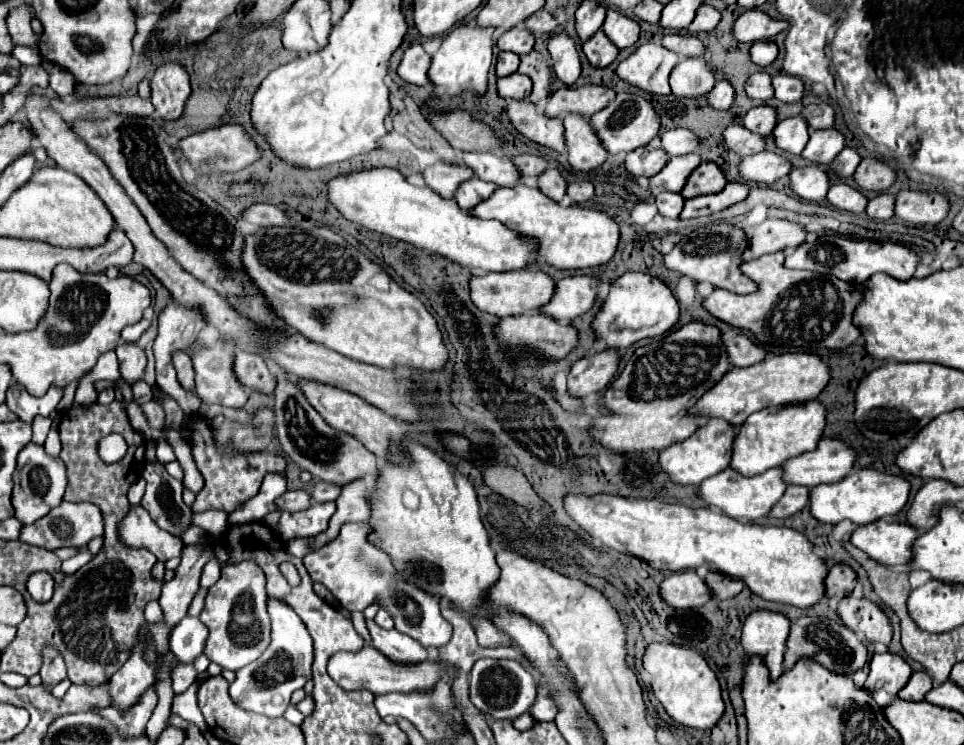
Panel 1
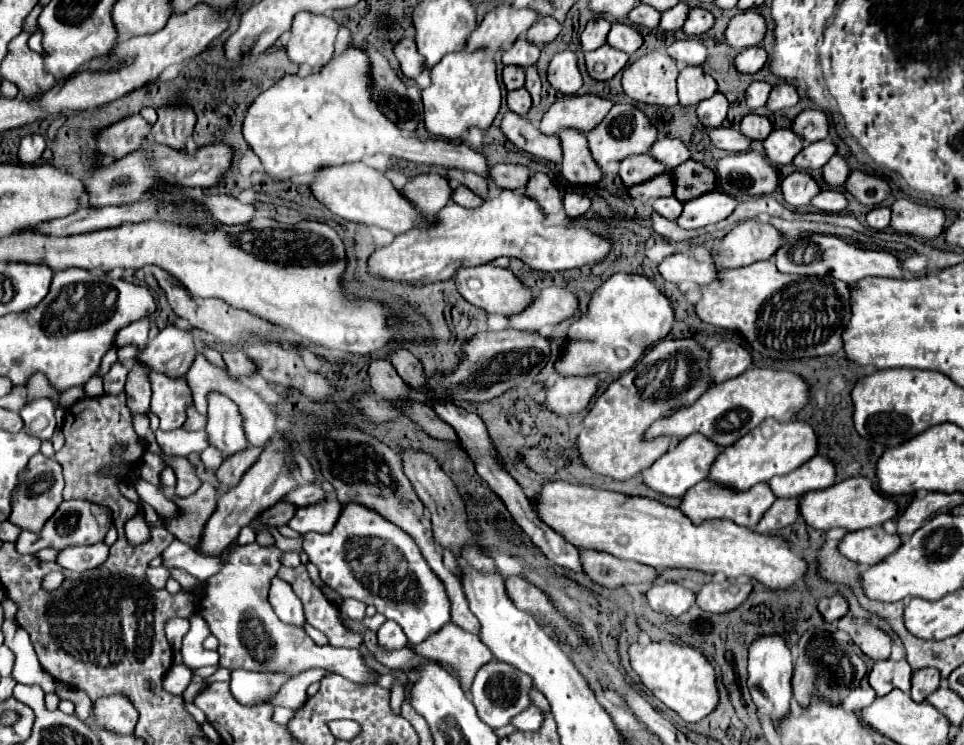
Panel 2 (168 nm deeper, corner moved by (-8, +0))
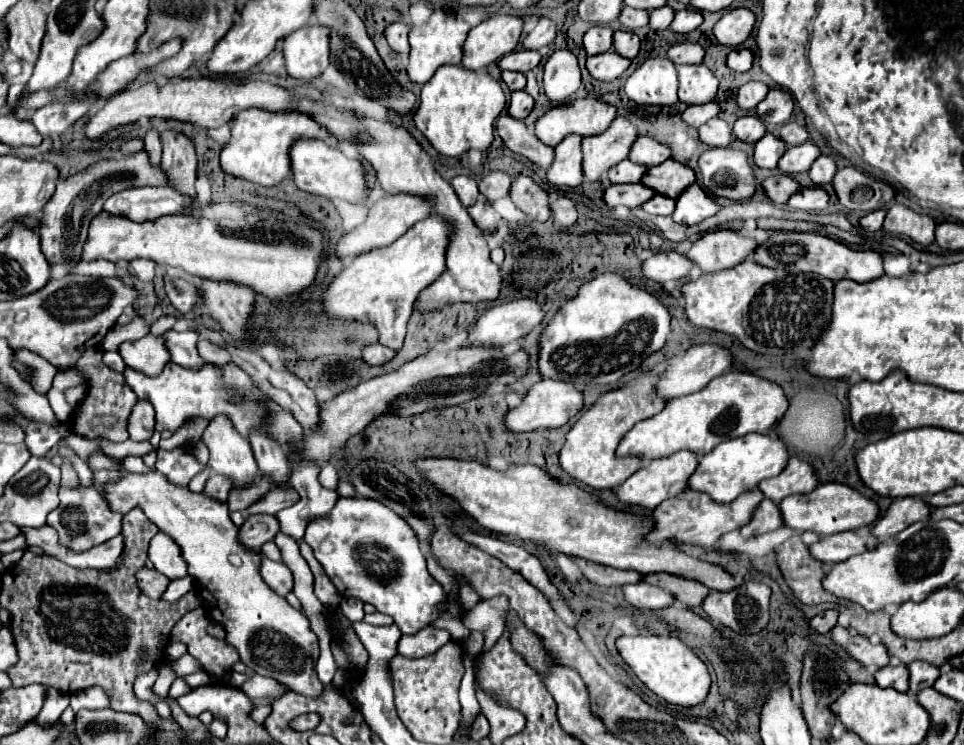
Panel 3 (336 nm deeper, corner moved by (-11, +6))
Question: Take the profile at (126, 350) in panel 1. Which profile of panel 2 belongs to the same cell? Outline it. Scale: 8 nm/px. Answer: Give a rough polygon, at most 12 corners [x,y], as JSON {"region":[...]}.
{"region":[[134,364],[126,384],[130,414],[150,412],[148,368]]}

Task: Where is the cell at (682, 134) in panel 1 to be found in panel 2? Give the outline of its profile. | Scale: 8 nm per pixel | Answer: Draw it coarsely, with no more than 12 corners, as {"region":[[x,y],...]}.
{"region":[[658,138],[648,154],[666,168],[690,158],[684,142]]}

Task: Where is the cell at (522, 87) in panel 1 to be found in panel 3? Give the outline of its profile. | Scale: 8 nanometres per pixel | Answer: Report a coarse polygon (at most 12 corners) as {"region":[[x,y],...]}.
{"region":[[513,92],[509,114],[525,120],[533,108],[533,98],[527,92]]}

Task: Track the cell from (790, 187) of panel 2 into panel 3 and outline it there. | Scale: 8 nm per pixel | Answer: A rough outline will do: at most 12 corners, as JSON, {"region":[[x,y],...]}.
{"region":[[773,174],[763,182],[765,194],[777,206],[801,184],[789,174]]}

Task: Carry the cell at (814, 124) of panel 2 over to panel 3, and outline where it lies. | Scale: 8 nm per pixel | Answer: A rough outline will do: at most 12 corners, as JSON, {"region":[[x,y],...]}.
{"region":[[787,122],[779,128],[779,136],[797,146],[811,138],[807,126]]}

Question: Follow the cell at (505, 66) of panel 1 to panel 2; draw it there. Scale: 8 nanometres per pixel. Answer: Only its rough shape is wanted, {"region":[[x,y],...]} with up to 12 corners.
{"region":[[516,66],[502,70],[506,90],[524,86],[524,70]]}

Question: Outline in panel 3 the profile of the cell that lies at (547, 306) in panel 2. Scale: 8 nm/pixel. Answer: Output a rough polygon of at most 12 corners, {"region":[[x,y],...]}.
{"region":[[535,298],[495,306],[467,344],[505,346],[545,318]]}

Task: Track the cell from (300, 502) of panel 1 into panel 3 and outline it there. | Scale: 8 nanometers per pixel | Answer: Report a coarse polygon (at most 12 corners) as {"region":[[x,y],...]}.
{"region":[[251,514],[239,530],[245,546],[261,546],[279,532],[271,514]]}

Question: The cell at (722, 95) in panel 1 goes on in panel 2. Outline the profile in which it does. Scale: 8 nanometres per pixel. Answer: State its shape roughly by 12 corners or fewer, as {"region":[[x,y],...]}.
{"region":[[716,92],[696,106],[702,126],[716,128],[724,122],[728,100]]}

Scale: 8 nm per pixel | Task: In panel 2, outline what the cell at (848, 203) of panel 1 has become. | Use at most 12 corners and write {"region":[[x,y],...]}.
{"region":[[822,190],[810,204],[822,212],[842,212],[846,198],[836,190]]}

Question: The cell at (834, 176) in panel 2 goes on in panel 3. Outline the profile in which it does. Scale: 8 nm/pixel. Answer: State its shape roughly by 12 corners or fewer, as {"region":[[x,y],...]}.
{"region":[[819,156],[813,162],[809,176],[823,186],[837,172],[831,156]]}

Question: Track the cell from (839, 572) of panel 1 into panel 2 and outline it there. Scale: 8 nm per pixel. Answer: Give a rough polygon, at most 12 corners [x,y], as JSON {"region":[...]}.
{"region":[[842,596],[824,598],[818,612],[826,622],[836,622],[848,612]]}

